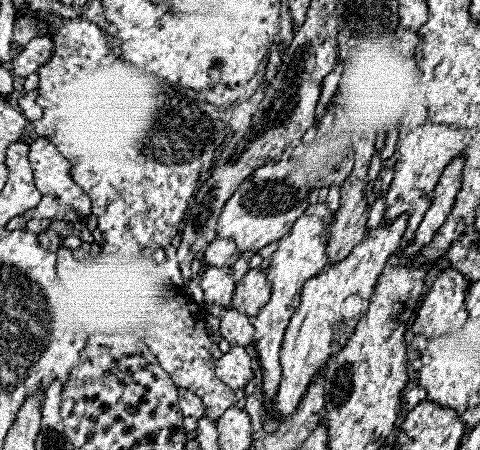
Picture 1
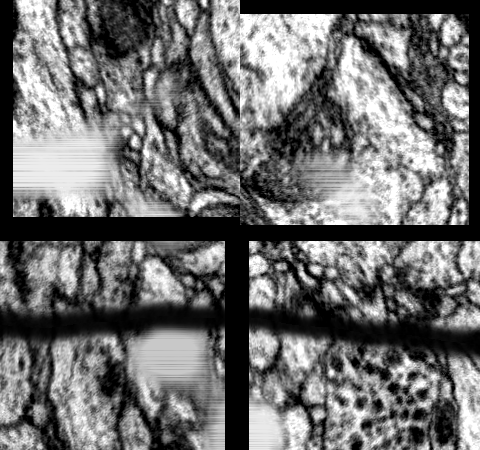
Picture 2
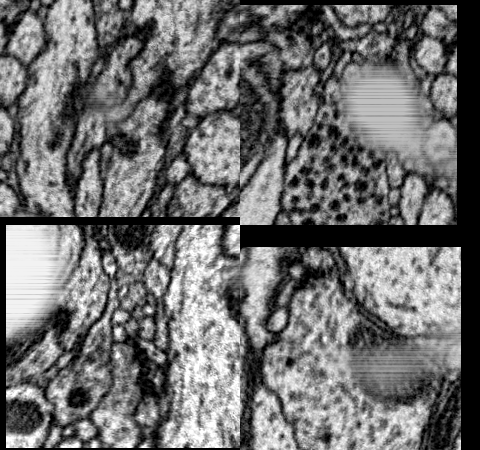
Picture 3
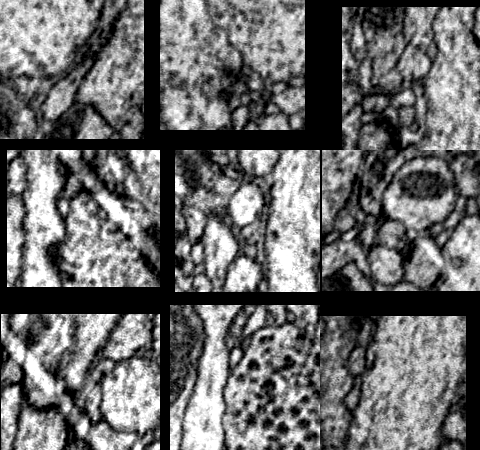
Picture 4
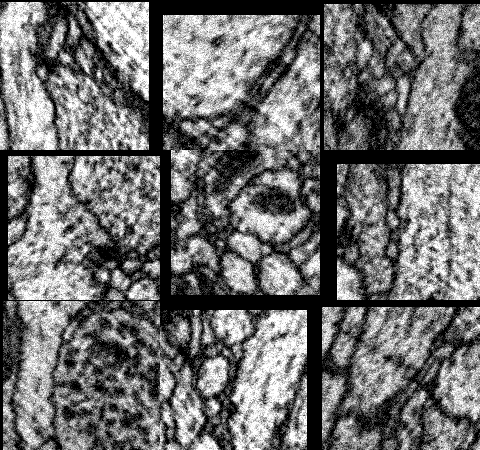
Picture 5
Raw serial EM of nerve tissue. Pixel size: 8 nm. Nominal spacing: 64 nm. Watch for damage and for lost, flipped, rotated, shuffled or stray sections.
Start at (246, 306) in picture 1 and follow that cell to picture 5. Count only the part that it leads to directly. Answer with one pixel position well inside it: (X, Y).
(278, 278)

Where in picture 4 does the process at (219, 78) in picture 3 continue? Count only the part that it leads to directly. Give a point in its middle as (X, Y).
(134, 334)

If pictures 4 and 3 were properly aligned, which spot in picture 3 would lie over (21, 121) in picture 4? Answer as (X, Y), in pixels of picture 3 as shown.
(424, 378)

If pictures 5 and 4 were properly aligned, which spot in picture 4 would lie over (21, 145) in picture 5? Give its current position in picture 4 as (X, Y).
(29, 269)

